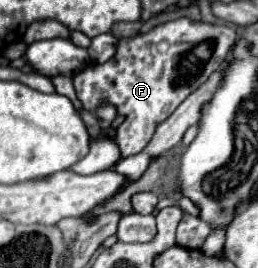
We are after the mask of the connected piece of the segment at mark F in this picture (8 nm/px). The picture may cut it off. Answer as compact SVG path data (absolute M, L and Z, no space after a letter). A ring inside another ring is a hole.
M177 18L147 34L119 40L115 56L105 64L91 64L77 72L73 86L85 110L95 110L101 102L109 102L125 116L125 122L117 128L117 146L121 156L127 158L141 152L155 134L155 128L223 64L235 40L237 32L227 24Z

